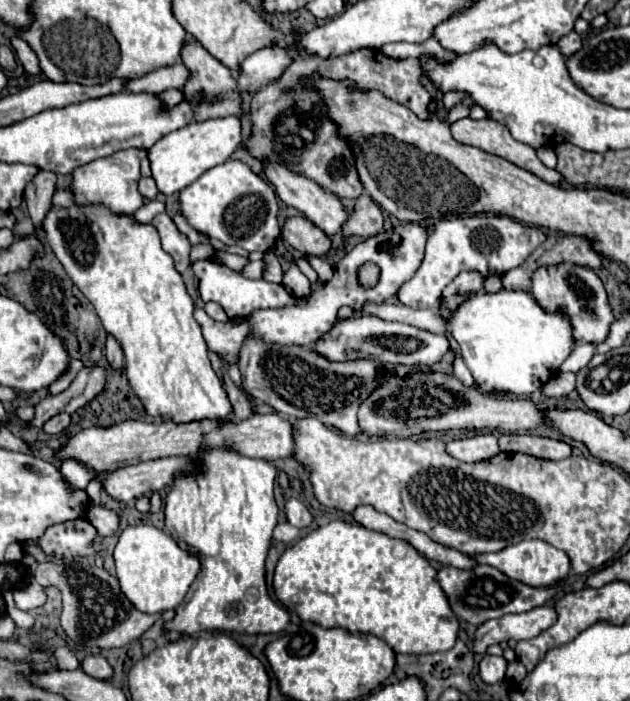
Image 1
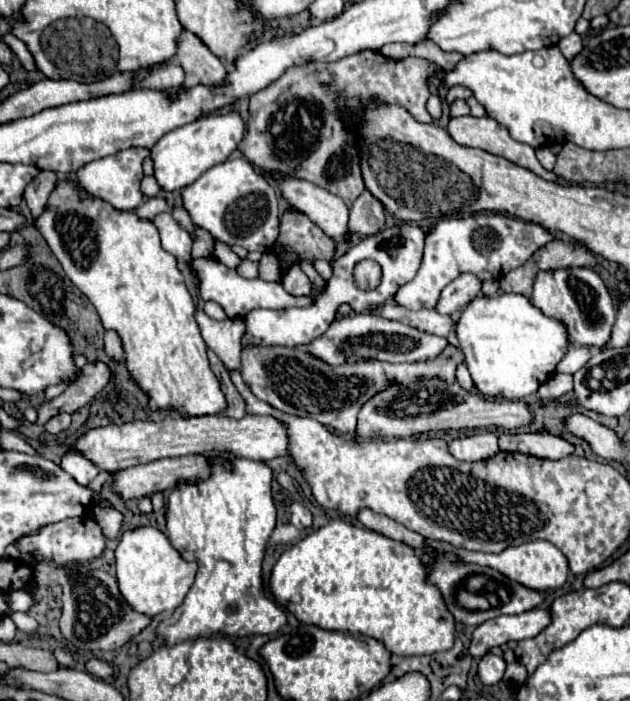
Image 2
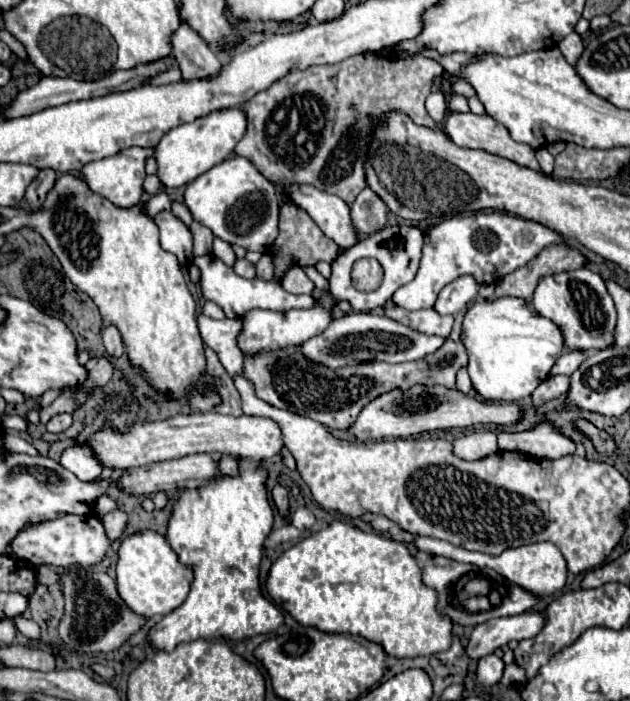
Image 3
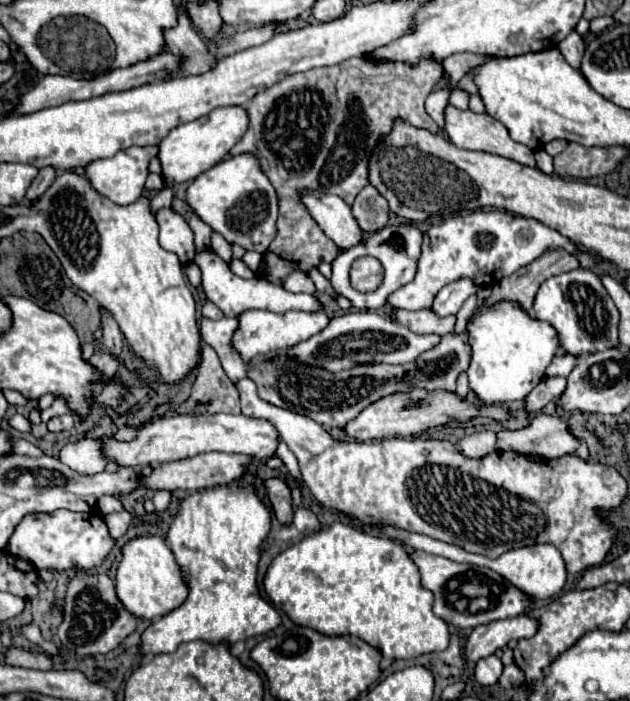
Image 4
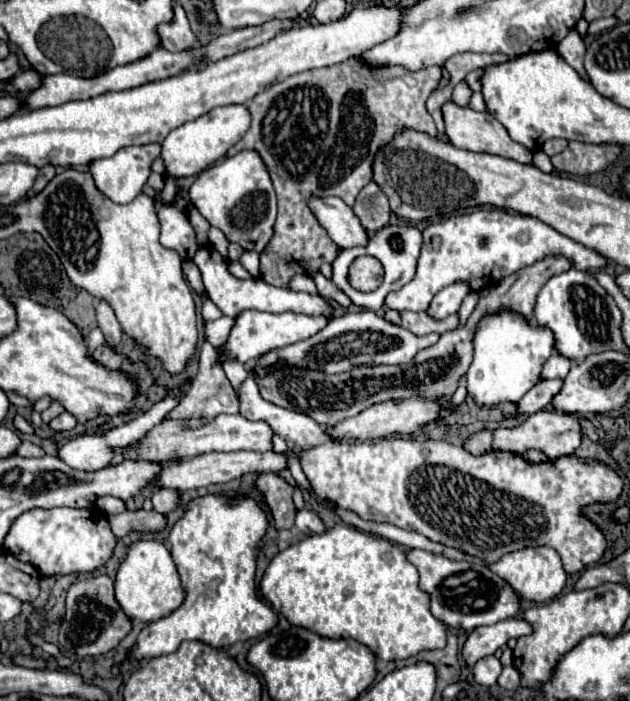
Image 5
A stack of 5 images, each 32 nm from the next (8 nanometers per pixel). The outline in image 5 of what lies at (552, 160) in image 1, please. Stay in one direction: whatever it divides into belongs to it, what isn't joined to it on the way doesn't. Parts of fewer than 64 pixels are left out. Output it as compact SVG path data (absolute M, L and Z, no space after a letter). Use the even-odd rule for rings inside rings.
M536 150L536 152L534 152L532 166L536 166L536 168L542 170L542 172L552 172L552 162L550 162L550 158L548 158L542 150Z

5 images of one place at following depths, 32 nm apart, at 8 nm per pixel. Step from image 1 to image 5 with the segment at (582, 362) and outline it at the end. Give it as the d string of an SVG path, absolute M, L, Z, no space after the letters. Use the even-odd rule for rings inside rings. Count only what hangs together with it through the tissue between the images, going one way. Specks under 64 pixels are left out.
M552 354L548 358L548 364L544 364L540 372L540 380L554 380L554 378L564 378L570 370L572 362L560 354Z

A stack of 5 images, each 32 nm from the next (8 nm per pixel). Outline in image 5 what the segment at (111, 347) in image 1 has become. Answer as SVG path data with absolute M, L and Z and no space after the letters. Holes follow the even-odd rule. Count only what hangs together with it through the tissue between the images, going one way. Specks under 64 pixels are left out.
M106 300L96 302L96 320L98 320L100 330L106 336L106 344L118 348L120 340L122 340L122 328L120 328L120 322L116 320L116 316Z

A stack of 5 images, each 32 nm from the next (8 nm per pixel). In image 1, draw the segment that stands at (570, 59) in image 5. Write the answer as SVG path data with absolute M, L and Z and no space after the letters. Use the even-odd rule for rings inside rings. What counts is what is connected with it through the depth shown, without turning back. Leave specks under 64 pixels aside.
M570 32L570 34L566 34L566 36L562 36L558 40L558 48L560 48L560 52L564 56L572 56L582 48L582 40L580 40L580 36L576 32Z

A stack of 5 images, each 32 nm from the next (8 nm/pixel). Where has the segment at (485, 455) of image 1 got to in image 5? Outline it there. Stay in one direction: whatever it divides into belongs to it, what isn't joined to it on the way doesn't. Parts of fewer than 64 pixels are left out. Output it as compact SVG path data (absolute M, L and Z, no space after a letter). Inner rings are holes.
M482 430L474 436L470 436L466 442L464 442L464 448L472 454L484 454L484 452L490 452L492 450L492 432L488 430Z

